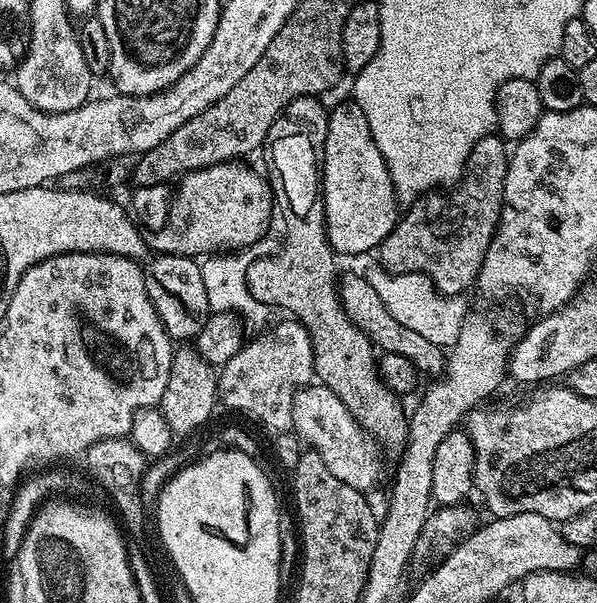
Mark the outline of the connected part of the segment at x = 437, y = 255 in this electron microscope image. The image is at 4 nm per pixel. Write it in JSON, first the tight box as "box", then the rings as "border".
{"box":[376,134,509,297],"border":[[[496,134],[485,136],[473,147],[472,154],[466,160],[465,170],[462,173],[462,179],[457,184],[453,185],[449,190],[435,190],[426,193],[425,196],[418,197],[413,204],[409,205],[401,213],[398,225],[392,229],[388,234],[388,238],[384,238],[384,242],[379,244],[376,249],[376,256],[379,256],[381,267],[385,271],[391,274],[401,274],[403,272],[418,272],[421,276],[427,276],[432,283],[434,283],[434,289],[437,292],[441,292],[444,296],[456,296],[461,297],[464,292],[468,291],[469,288],[475,287],[478,272],[482,269],[482,263],[484,262],[484,254],[487,253],[488,246],[492,242],[495,231],[498,228],[498,222],[500,214],[502,213],[503,198],[504,198],[504,178],[507,177],[507,166],[509,164],[509,151],[507,143]]]}

